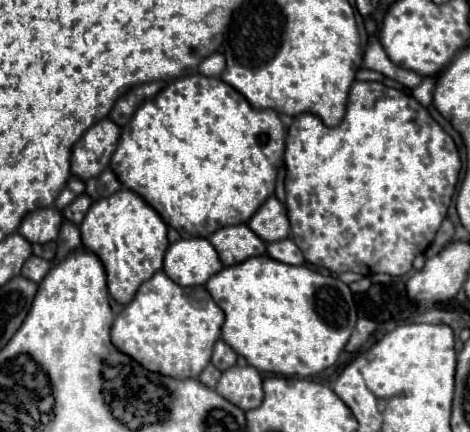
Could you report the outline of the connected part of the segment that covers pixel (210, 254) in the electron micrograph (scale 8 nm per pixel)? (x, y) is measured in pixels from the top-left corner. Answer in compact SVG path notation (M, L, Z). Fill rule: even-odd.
M205 238L179 240L167 248L163 258L163 272L181 286L205 284L221 268L215 248Z

